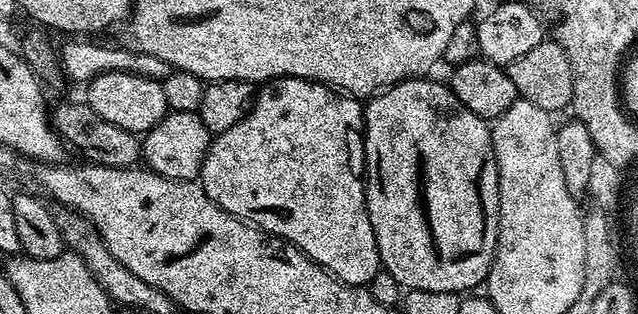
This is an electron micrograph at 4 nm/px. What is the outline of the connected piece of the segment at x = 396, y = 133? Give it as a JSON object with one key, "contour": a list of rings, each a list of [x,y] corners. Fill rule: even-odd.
{"contour":[[[432,77],[405,78],[394,86],[389,86],[374,94],[364,103],[365,115],[365,203],[367,216],[371,220],[371,228],[375,232],[375,244],[381,257],[381,265],[406,290],[422,290],[423,292],[473,292],[477,286],[489,277],[489,269],[493,263],[493,254],[497,251],[497,229],[499,228],[499,172],[493,151],[493,131],[490,123],[484,118],[475,116],[471,108],[467,108],[449,89],[444,81],[432,82]]]}

